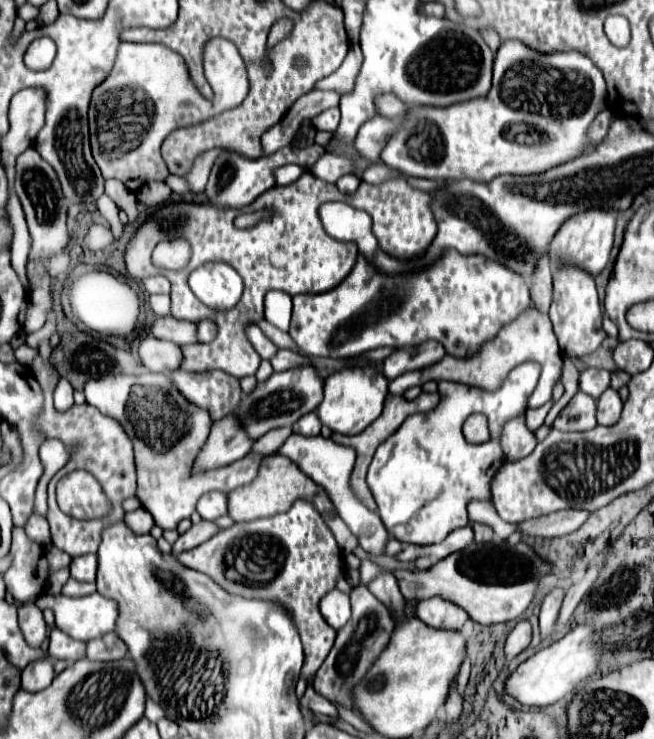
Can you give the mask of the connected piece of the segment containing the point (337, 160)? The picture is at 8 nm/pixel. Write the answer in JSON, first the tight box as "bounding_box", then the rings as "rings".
{"bounding_box":[309,152,355,184],"rings":[[[325,152],[309,170],[311,170],[311,174],[315,174],[319,180],[329,182],[329,184],[335,184],[339,176],[351,174],[351,172],[355,170],[355,158]]]}

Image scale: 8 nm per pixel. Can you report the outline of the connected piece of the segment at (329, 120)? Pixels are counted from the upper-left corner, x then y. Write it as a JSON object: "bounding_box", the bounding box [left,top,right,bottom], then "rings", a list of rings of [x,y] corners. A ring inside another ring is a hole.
{"bounding_box":[313,108,339,132],"rings":[[[329,108],[329,110],[321,112],[319,116],[313,118],[313,124],[315,124],[315,128],[319,128],[319,130],[335,132],[335,128],[339,126],[339,108]]]}

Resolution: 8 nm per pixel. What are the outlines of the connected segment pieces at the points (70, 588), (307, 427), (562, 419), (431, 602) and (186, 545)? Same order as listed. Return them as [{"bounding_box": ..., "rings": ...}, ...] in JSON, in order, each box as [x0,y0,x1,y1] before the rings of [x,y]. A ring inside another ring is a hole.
[{"bounding_box":[61,578,97,596],"rings":[[[69,578],[69,582],[63,586],[61,592],[65,596],[85,596],[85,594],[97,592],[97,588],[95,588],[95,584],[85,584],[85,582],[77,582],[77,580]]]},{"bounding_box":[293,412,321,436],"rings":[[[311,412],[311,414],[303,416],[303,418],[299,418],[299,422],[295,422],[295,426],[293,426],[293,432],[301,434],[301,436],[319,436],[321,422],[319,422],[317,414]]]},{"bounding_box":[555,392,597,432],"rings":[[[577,392],[573,400],[557,416],[555,428],[563,432],[583,432],[597,426],[597,400],[589,394]]]},{"bounding_box":[415,596,469,630],"rings":[[[439,596],[419,602],[415,616],[419,620],[423,620],[427,626],[453,628],[453,630],[461,630],[463,624],[469,620],[467,612],[463,608],[455,606],[453,602],[447,602],[445,598],[439,598]]]},{"bounding_box":[173,520,219,556],"rings":[[[203,520],[201,524],[193,524],[191,530],[187,530],[185,534],[181,534],[179,540],[173,544],[173,554],[177,556],[177,554],[181,554],[181,552],[185,552],[185,550],[191,550],[191,548],[203,544],[203,542],[209,540],[215,532],[219,532],[219,528],[217,528],[215,522]]]}]

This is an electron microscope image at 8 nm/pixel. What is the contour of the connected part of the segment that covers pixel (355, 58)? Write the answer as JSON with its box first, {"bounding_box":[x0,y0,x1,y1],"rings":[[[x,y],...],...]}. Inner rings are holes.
{"bounding_box":[314,45,363,94],"rings":[[[351,45],[347,56],[343,60],[339,70],[333,72],[329,78],[318,81],[314,89],[318,90],[337,90],[339,94],[347,94],[353,88],[355,76],[359,72],[363,63],[363,54],[360,45]]]}

